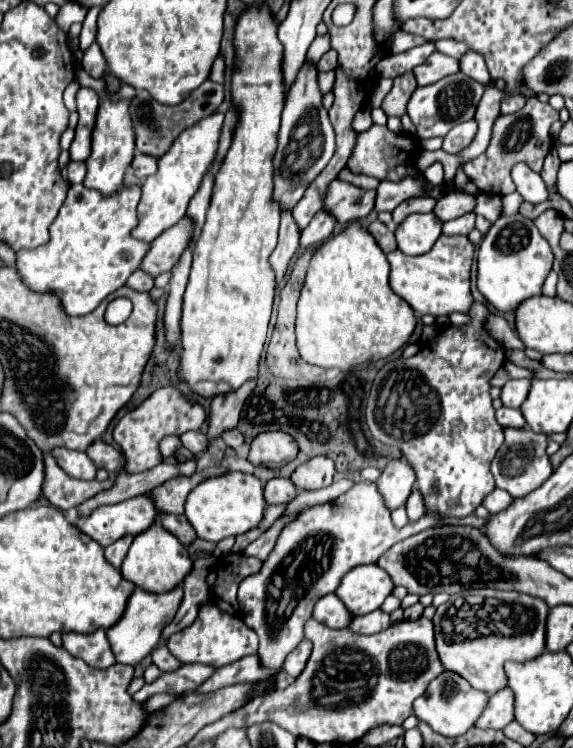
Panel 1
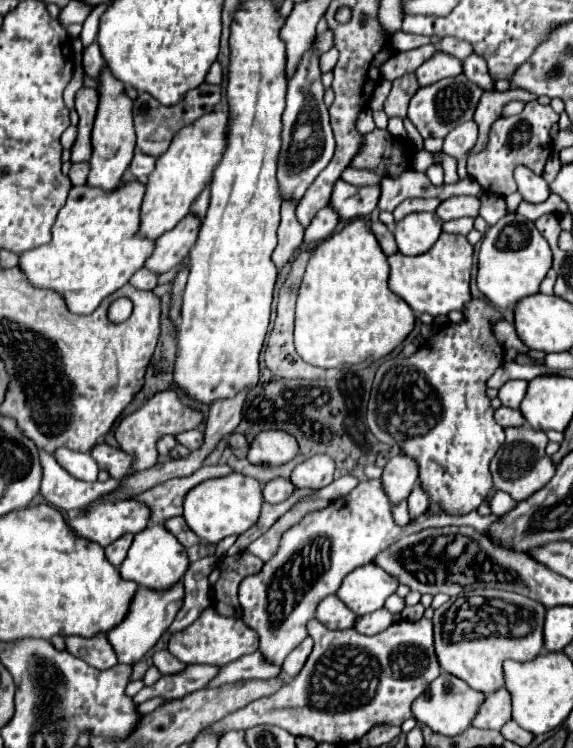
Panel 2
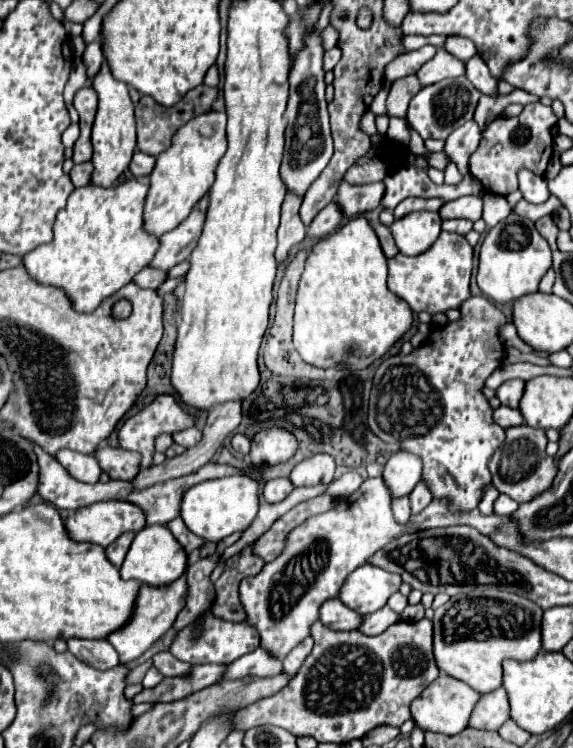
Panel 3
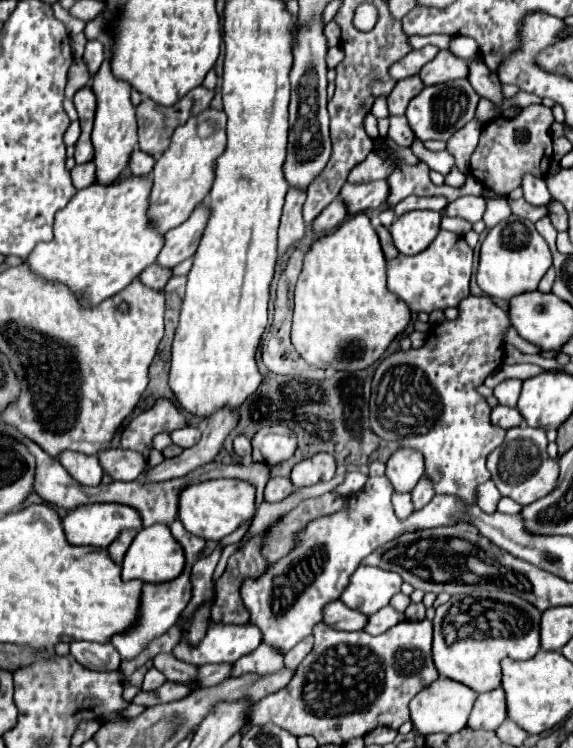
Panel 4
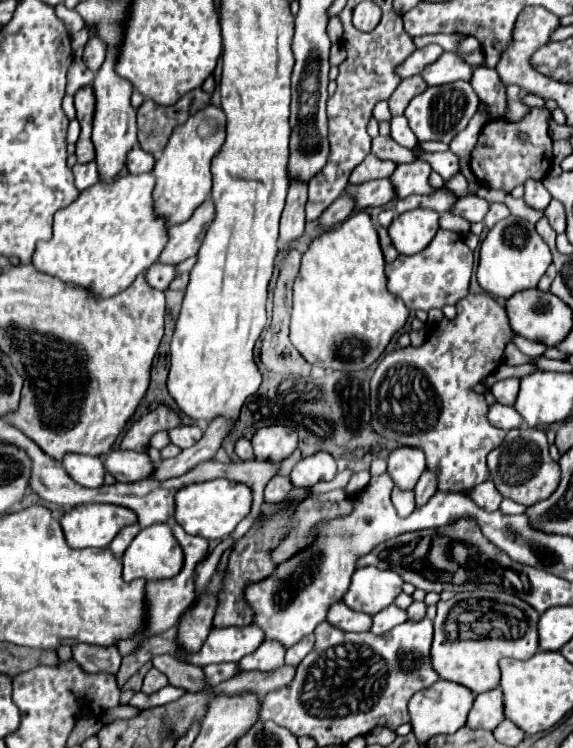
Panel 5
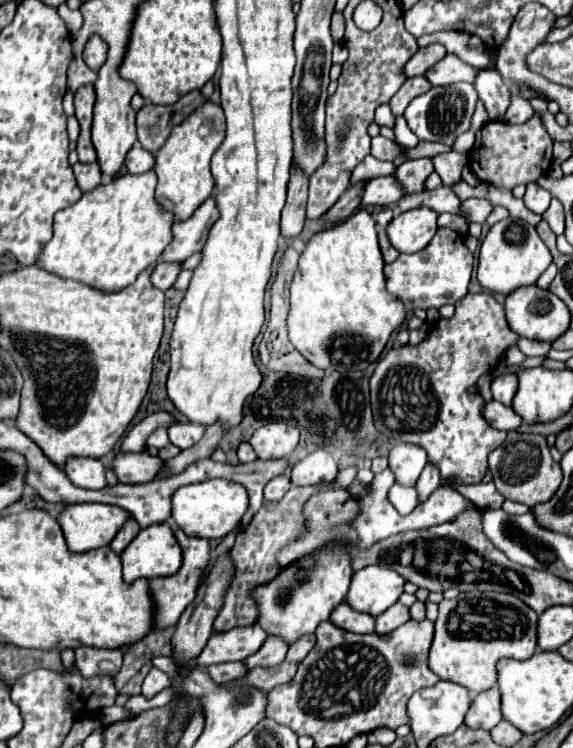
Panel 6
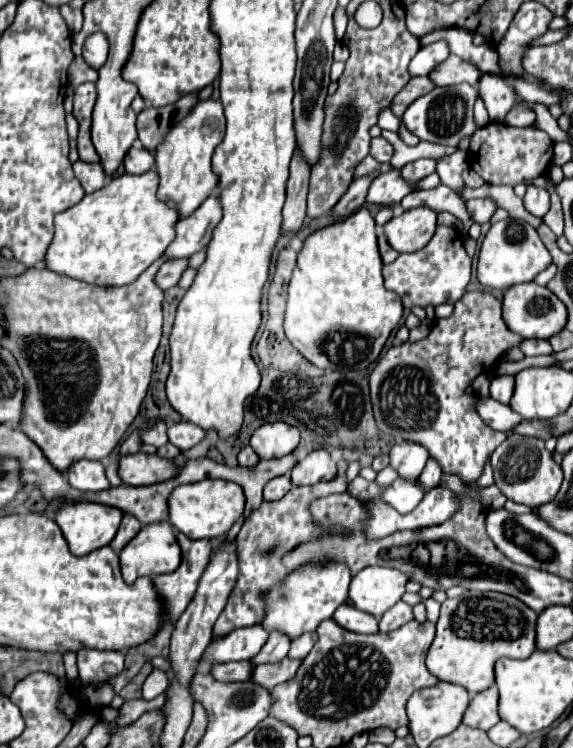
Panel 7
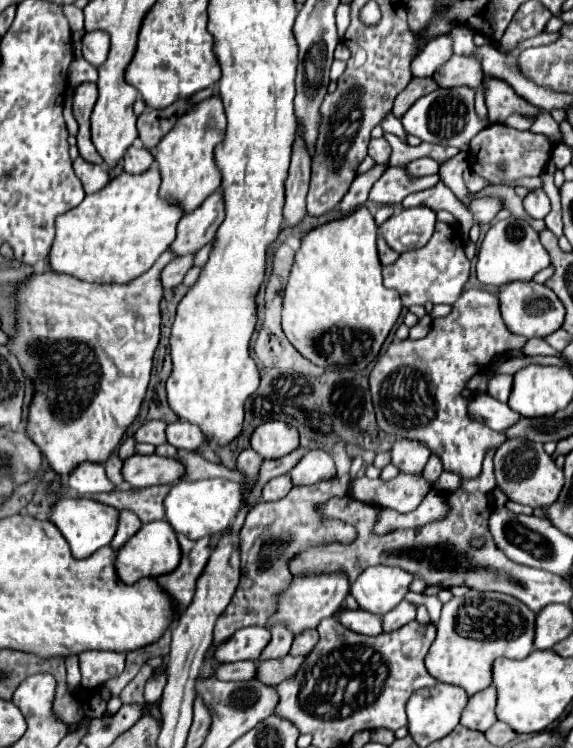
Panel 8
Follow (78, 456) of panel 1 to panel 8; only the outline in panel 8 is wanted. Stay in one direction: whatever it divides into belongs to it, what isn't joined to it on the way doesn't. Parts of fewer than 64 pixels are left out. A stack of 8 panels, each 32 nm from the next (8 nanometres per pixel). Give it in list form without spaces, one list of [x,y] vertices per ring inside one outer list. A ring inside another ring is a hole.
[[[80,464],[76,472],[68,478],[68,486],[78,492],[78,496],[92,496],[102,492],[112,492],[114,484],[106,478],[102,464]]]

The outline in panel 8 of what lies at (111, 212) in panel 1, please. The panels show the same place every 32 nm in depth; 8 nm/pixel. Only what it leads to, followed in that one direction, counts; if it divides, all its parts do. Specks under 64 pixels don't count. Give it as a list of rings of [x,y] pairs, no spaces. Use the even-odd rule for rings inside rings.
[[[156,164],[150,166],[144,174],[136,174],[136,176],[124,172],[124,174],[116,176],[114,180],[110,180],[110,182],[108,182],[102,190],[98,190],[96,194],[88,194],[88,196],[82,200],[80,206],[76,206],[76,208],[72,208],[70,212],[58,216],[58,218],[56,218],[56,240],[54,240],[54,246],[52,246],[52,250],[50,250],[50,266],[52,266],[52,270],[54,270],[54,272],[60,272],[60,274],[70,274],[70,276],[80,278],[80,280],[84,280],[84,282],[96,282],[96,284],[126,284],[128,280],[134,280],[134,278],[140,276],[142,272],[150,270],[152,264],[160,258],[160,254],[166,252],[166,250],[170,248],[170,244],[174,242],[174,238],[176,238],[176,224],[178,224],[180,218],[184,216],[184,210],[182,210],[178,204],[170,204],[168,200],[164,200],[164,198],[158,196],[158,188],[160,188],[160,172],[158,172],[158,166],[156,166]]]

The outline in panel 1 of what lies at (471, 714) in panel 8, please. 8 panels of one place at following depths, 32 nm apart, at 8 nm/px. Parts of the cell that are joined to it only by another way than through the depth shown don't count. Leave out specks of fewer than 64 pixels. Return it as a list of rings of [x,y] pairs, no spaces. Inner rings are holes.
[[[502,688],[488,698],[488,704],[480,718],[476,720],[476,726],[502,730],[512,720],[514,720],[514,696],[510,688]]]

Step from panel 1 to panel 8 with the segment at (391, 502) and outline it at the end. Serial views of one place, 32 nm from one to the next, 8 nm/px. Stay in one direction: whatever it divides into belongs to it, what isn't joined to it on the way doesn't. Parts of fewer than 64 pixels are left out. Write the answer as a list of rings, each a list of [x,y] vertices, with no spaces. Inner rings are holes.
[[[396,440],[392,446],[392,462],[404,472],[422,472],[430,458],[430,448],[418,440]]]

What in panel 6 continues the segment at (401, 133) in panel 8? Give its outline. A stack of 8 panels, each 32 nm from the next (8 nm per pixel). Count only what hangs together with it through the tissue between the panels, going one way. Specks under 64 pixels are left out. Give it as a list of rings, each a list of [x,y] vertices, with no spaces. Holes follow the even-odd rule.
[[[382,106],[380,110],[376,110],[376,124],[378,124],[378,126],[394,128],[396,118],[394,118],[394,114],[390,112],[390,106]]]

